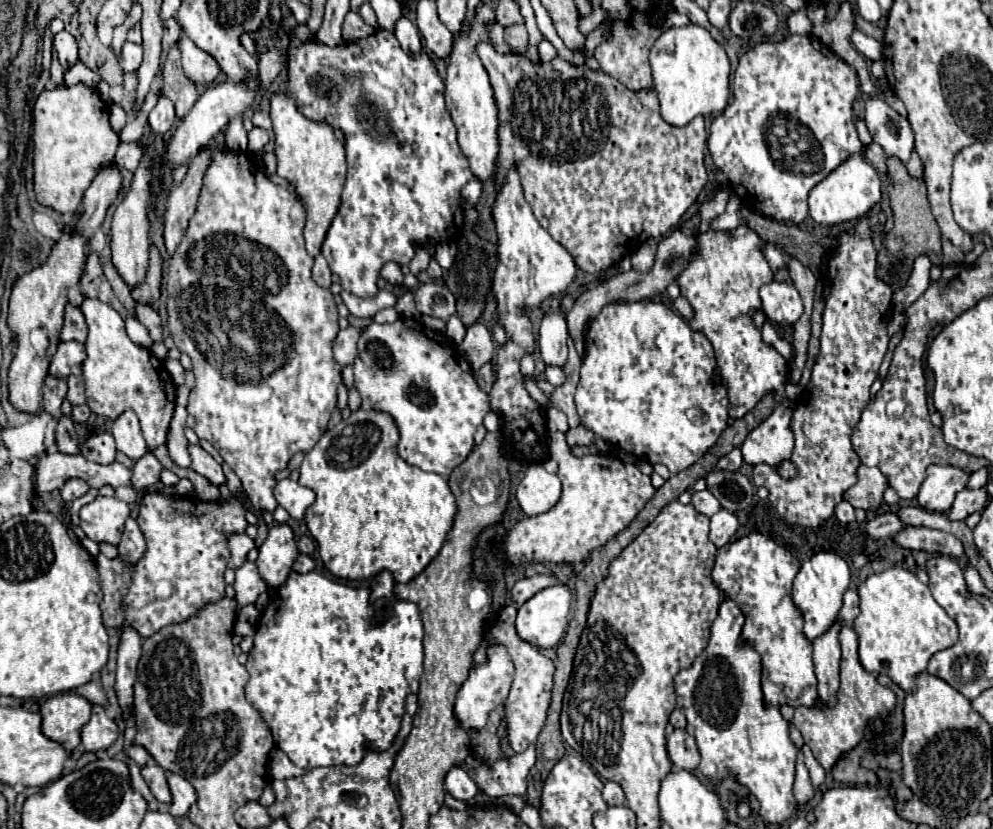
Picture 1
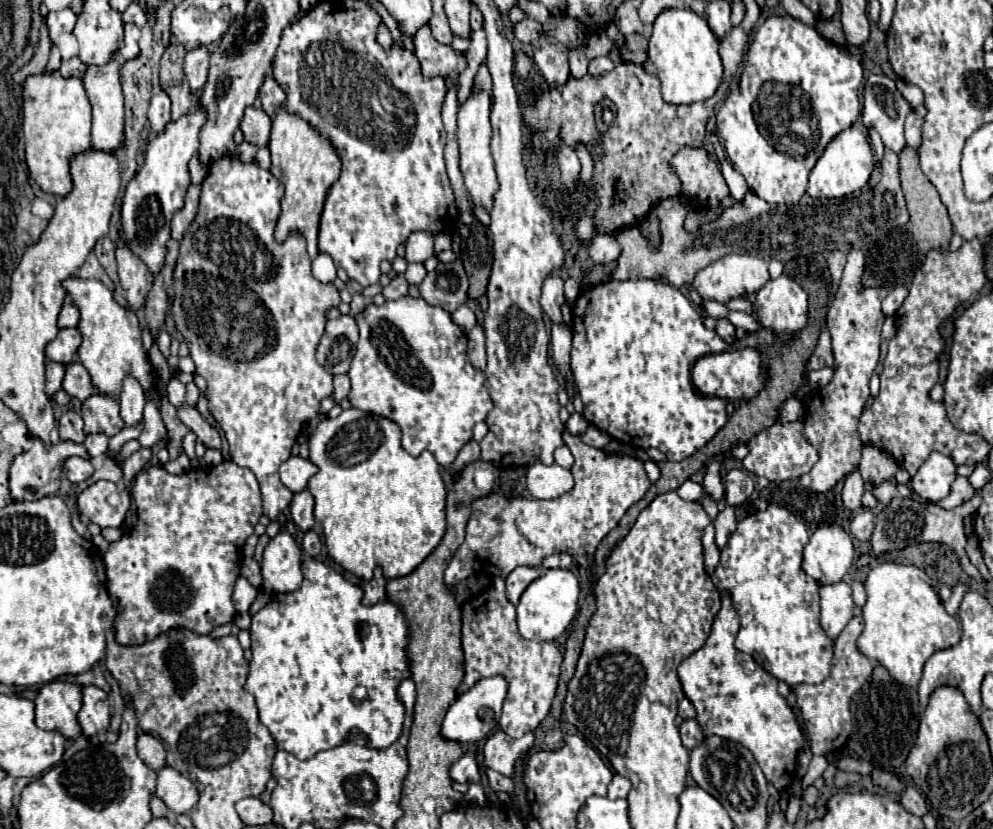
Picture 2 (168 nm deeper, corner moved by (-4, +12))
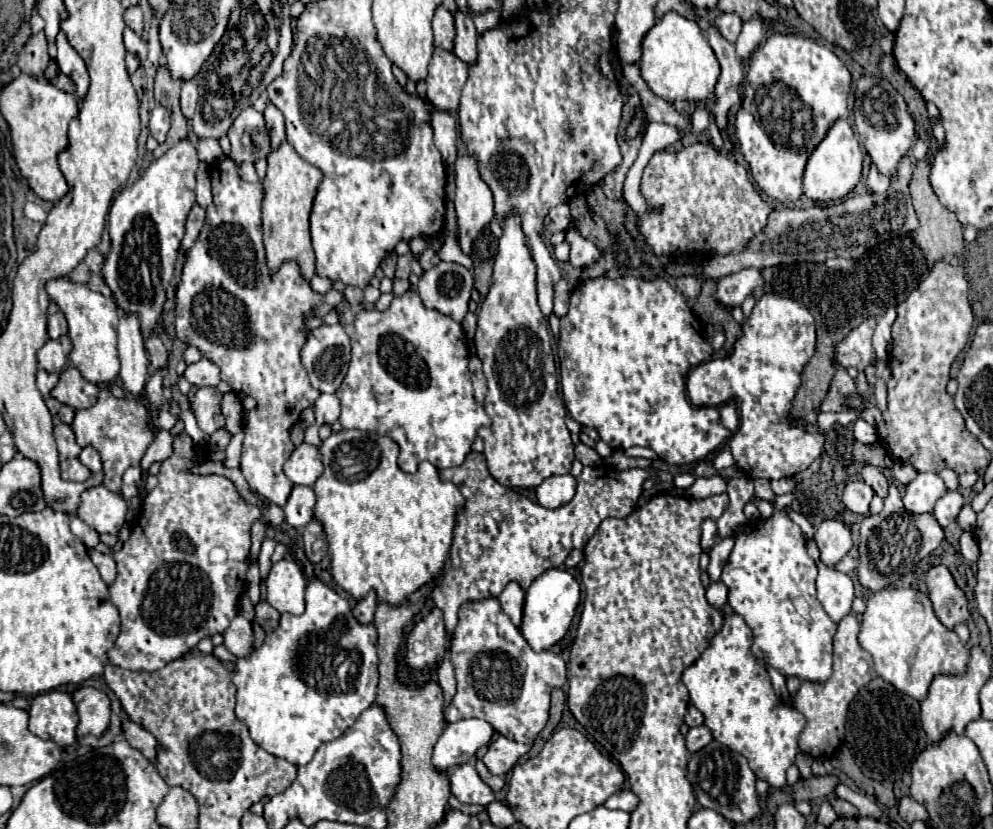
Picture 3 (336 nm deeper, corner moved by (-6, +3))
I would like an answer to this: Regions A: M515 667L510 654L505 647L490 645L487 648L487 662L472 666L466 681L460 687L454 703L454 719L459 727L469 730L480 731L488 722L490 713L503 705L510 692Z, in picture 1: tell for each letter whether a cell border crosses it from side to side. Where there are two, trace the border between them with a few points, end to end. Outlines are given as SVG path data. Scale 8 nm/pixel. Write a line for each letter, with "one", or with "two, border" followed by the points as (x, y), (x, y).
A: one

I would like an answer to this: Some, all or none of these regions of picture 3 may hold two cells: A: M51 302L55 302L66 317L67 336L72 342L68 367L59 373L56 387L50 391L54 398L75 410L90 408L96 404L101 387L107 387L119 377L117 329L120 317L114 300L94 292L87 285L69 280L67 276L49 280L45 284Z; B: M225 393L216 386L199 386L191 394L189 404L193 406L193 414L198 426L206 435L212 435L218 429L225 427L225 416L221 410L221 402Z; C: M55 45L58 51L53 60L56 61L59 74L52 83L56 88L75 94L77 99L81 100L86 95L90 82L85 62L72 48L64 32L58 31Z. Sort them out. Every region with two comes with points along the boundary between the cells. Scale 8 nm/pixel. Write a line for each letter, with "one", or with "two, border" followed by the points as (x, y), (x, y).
A: two, border (70, 364), (86, 379), (97, 383), (100, 387)
B: one
C: two, border (59, 73), (66, 74), (72, 80), (75, 86), (75, 93)

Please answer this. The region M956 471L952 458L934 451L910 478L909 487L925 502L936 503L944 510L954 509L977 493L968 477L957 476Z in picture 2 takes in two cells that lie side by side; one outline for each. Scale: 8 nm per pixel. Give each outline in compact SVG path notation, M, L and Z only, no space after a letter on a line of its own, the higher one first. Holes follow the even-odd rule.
M934 451L918 468L916 475L910 478L909 487L919 499L938 504L950 494L956 471L957 465L952 458Z
M956 476L956 480L954 480L950 488L950 494L941 499L937 505L944 510L951 510L975 497L976 493L976 489L972 487L968 477Z

